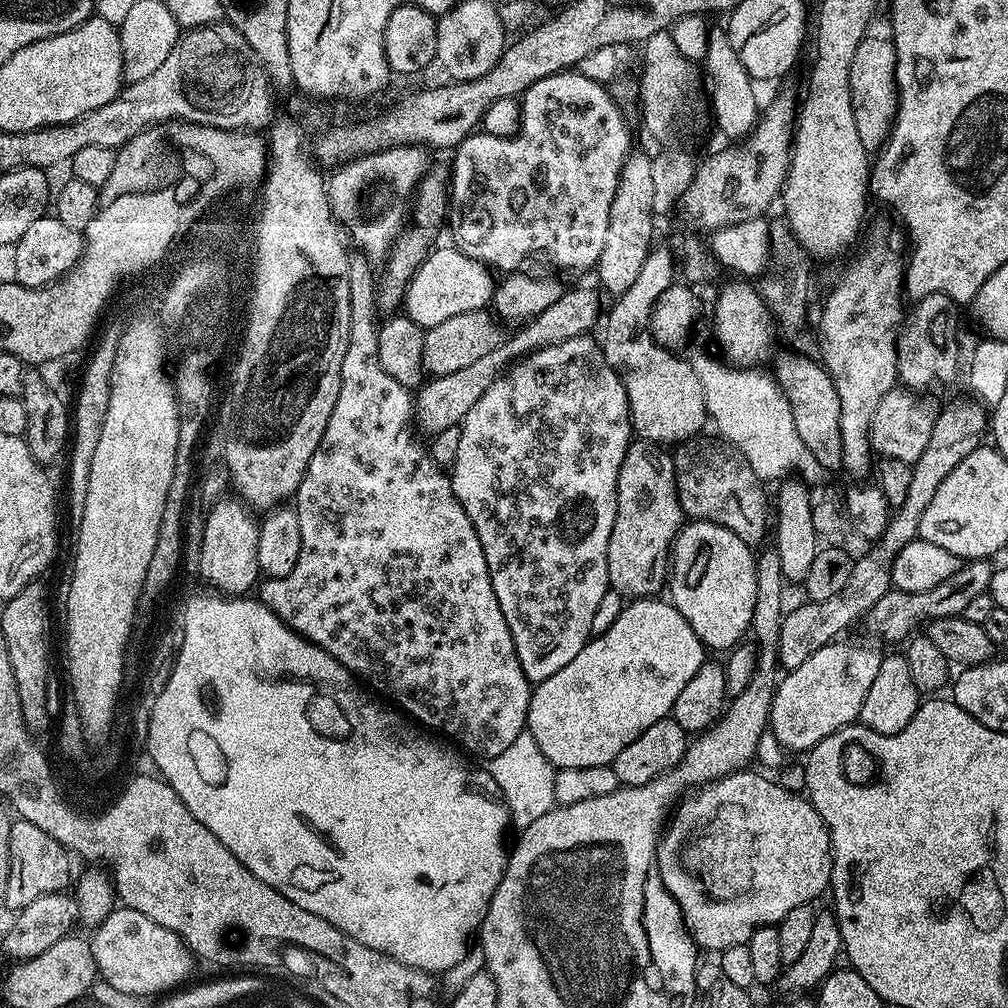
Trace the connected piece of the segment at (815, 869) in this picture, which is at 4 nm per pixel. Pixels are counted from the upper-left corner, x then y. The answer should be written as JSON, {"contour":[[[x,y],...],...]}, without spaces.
{"contour":[[[753,770],[735,772],[729,776],[723,776],[721,780],[715,780],[709,784],[701,784],[699,788],[689,791],[675,805],[670,819],[666,824],[666,831],[661,835],[660,847],[656,849],[656,864],[660,867],[660,877],[668,893],[680,903],[680,912],[684,916],[684,928],[691,936],[693,944],[697,949],[709,948],[713,954],[719,954],[727,950],[730,946],[747,944],[748,939],[754,934],[754,930],[767,928],[780,923],[794,906],[812,904],[815,896],[820,896],[829,891],[832,883],[832,843],[828,827],[824,824],[824,819],[814,810],[814,806],[803,795],[795,796],[788,788],[783,788],[780,784],[775,784],[772,780],[767,780],[764,776],[759,776]]]}

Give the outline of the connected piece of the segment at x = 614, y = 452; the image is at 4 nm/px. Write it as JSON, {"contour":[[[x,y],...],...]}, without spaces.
{"contour":[[[585,334],[566,338],[566,342],[558,342],[554,346],[539,348],[529,356],[520,357],[515,364],[505,370],[490,386],[490,390],[486,390],[486,394],[482,394],[482,398],[474,402],[470,414],[466,414],[464,423],[460,425],[462,439],[458,446],[458,458],[450,469],[454,494],[458,502],[462,502],[462,510],[466,510],[466,518],[470,518],[478,534],[478,542],[482,542],[482,554],[486,554],[490,582],[494,586],[498,606],[502,606],[506,626],[510,626],[518,662],[522,662],[522,674],[526,674],[529,684],[533,686],[558,674],[558,670],[562,670],[562,666],[566,666],[577,656],[578,650],[582,650],[582,646],[588,644],[592,636],[594,613],[598,611],[598,602],[602,602],[602,594],[610,591],[608,547],[610,530],[614,530],[616,517],[618,470],[622,470],[622,458],[626,456],[626,450],[634,439],[634,433],[632,419],[628,413],[628,399],[622,382],[610,366],[610,362],[606,362],[601,341],[597,337],[595,340],[594,337],[595,335]]]}

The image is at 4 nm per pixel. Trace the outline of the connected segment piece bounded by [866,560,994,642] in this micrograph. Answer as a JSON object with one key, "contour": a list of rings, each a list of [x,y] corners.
{"contour":[[[969,560],[961,563],[960,569],[932,590],[923,590],[921,593],[906,593],[897,590],[889,590],[878,601],[878,606],[870,610],[866,617],[866,625],[876,636],[884,640],[907,641],[917,631],[916,624],[927,625],[929,620],[938,618],[950,618],[951,616],[963,616],[966,605],[978,594],[988,591],[990,578],[994,568],[988,560]]]}

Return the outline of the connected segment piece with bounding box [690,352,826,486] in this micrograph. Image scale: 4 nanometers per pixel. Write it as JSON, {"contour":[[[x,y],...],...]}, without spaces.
{"contour":[[[704,352],[690,356],[692,369],[702,382],[709,421],[723,439],[728,440],[750,462],[750,470],[758,474],[761,482],[783,481],[798,474],[809,486],[825,483],[826,471],[802,442],[794,424],[794,414],[775,375],[759,372],[760,368],[736,367],[723,359],[715,360]]]}

